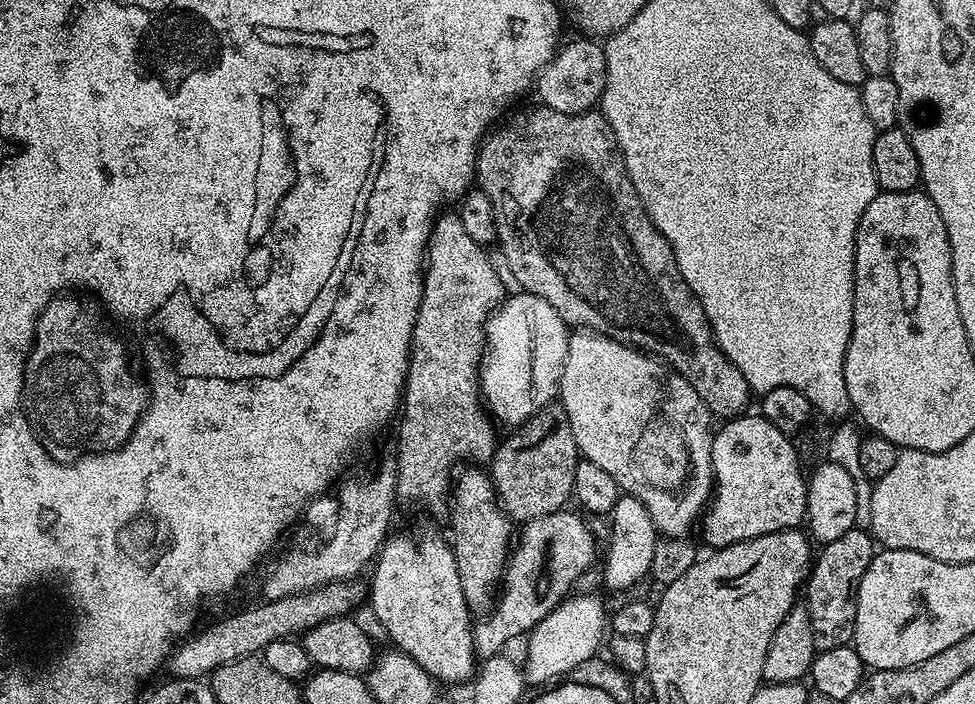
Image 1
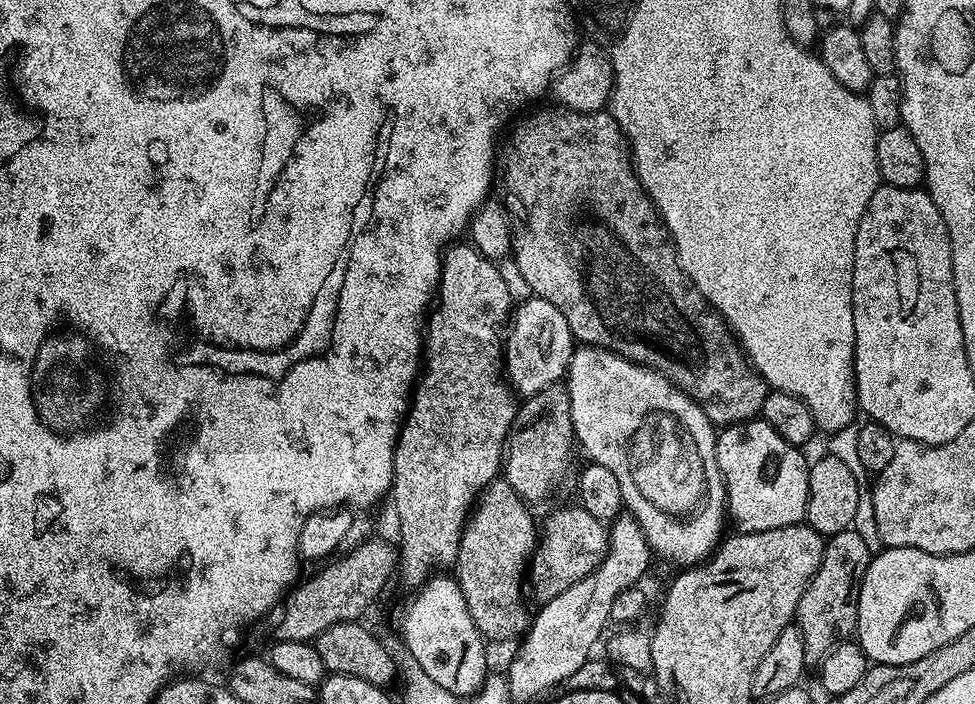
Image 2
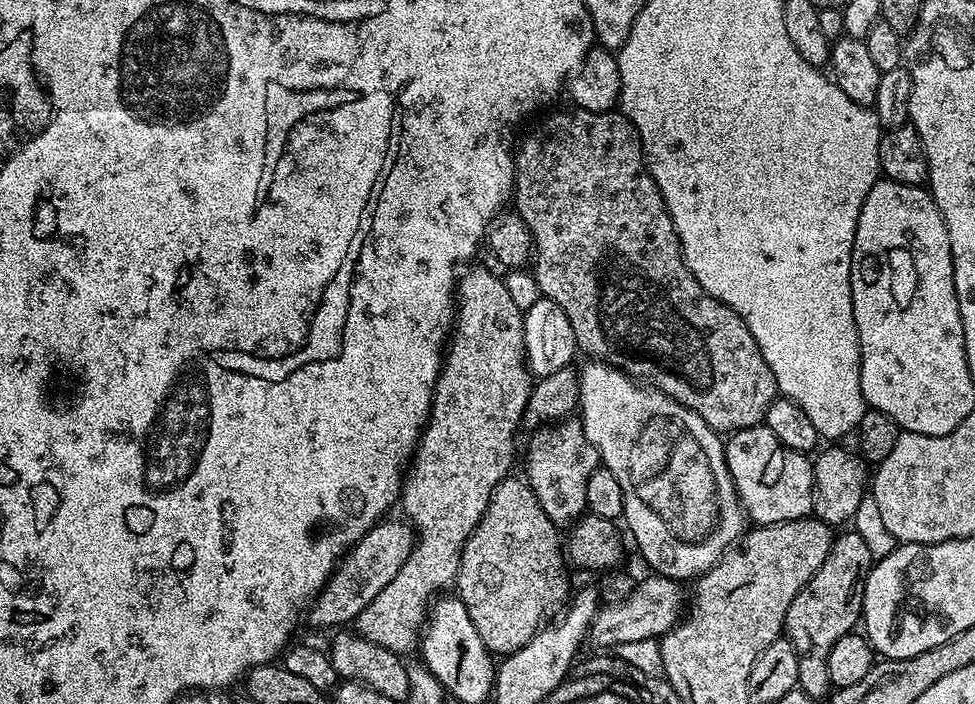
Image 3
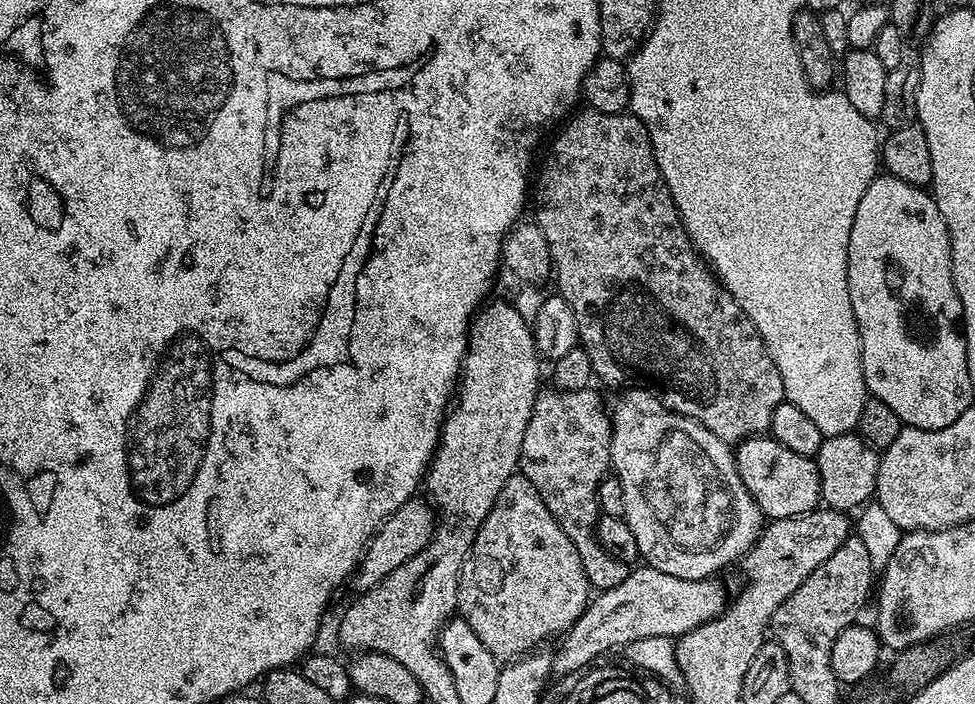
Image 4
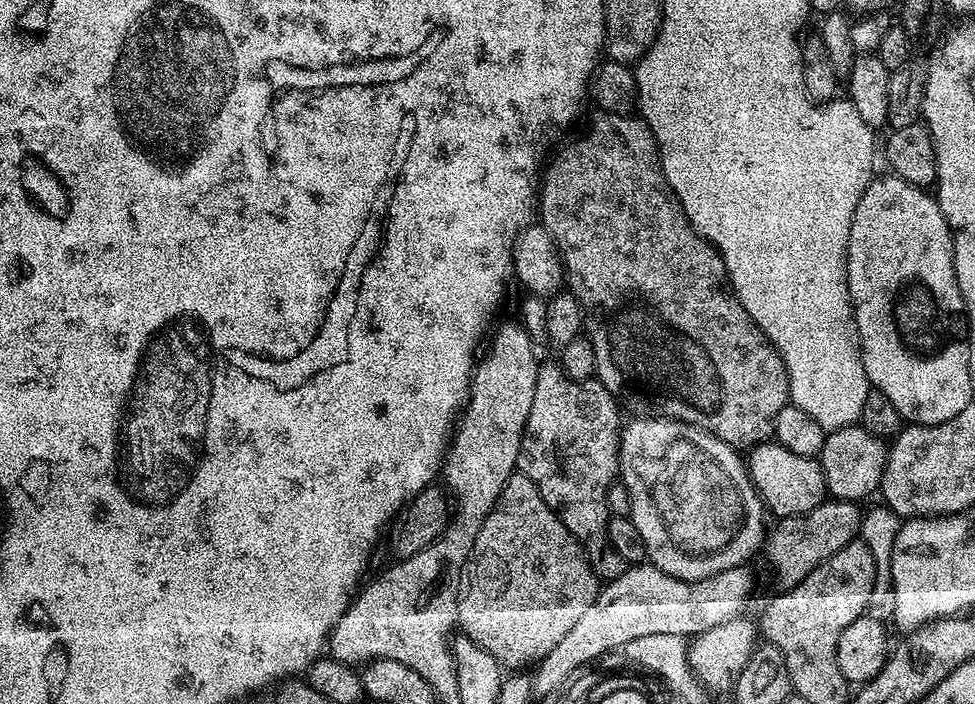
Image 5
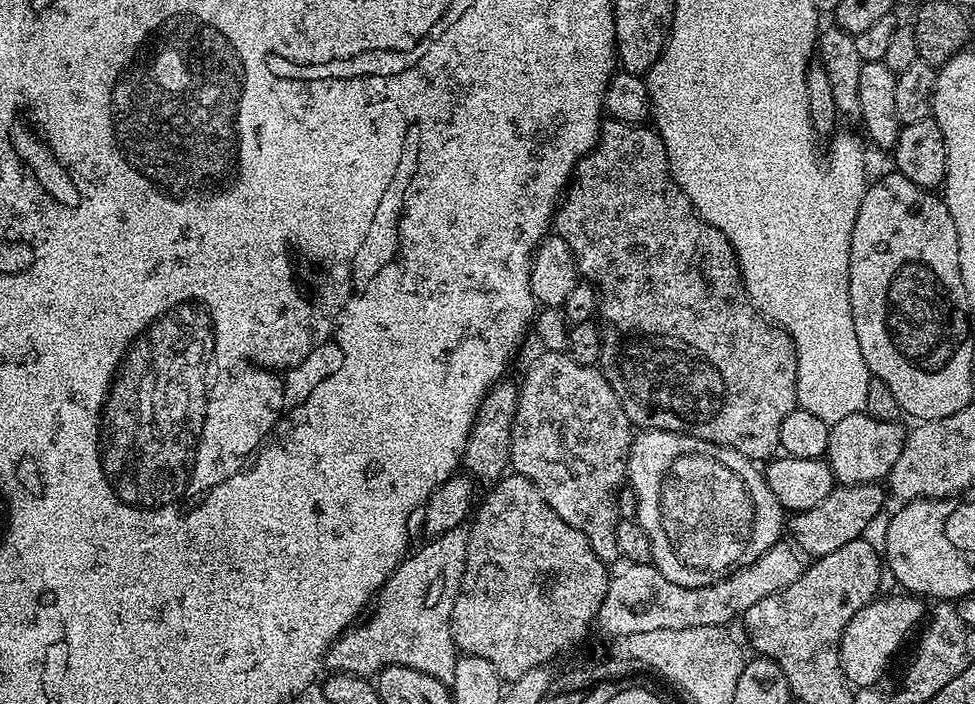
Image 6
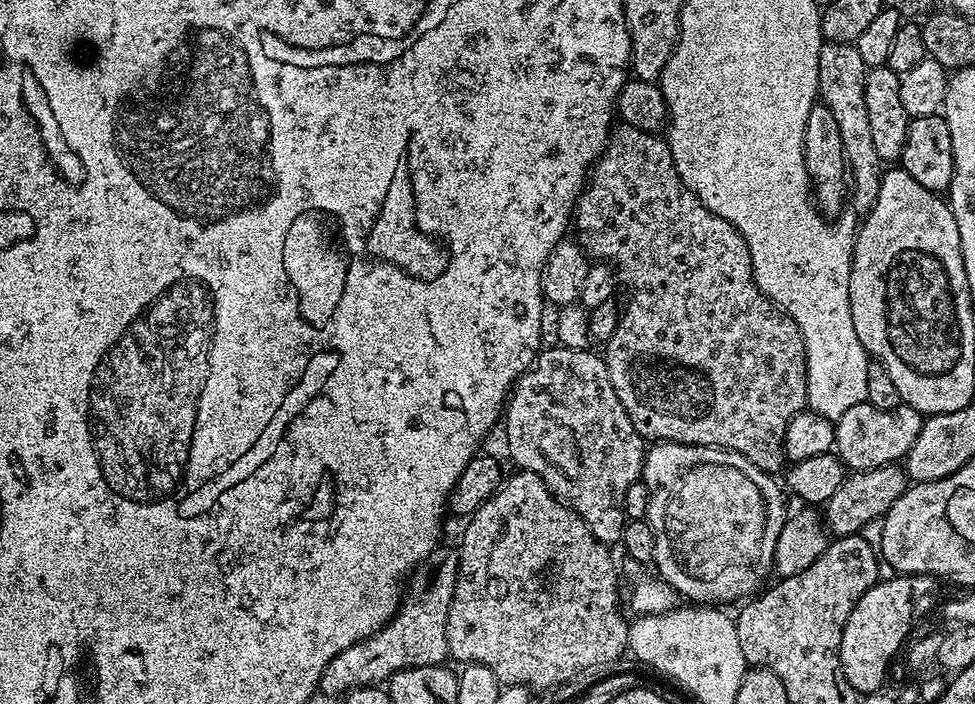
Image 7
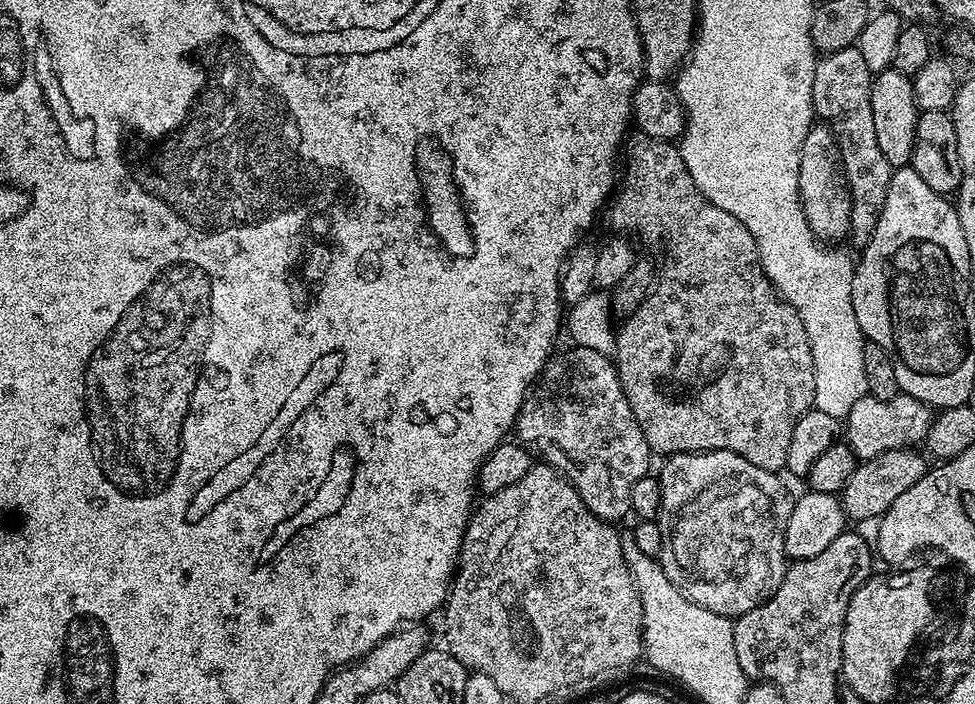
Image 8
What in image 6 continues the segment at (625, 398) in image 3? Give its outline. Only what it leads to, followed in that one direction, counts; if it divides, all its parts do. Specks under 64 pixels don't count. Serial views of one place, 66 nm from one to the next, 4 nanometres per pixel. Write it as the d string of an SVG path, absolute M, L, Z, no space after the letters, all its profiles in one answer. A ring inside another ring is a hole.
M653 428L641 431L629 450L627 483L638 494L635 520L650 534L652 564L670 582L678 582L678 586L706 586L745 568L766 554L786 528L785 509L774 498L774 490L770 490L763 471L753 461L733 448L723 448L681 432Z

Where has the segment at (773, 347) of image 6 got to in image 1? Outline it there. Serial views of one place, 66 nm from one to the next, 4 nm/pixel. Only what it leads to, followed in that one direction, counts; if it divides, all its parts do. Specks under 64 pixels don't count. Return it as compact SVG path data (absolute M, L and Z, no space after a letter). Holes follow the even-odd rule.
M535 107L529 112L522 113L521 116L514 117L509 124L501 123L495 130L489 131L476 153L476 176L478 177L479 191L486 193L494 206L498 251L506 254L506 262L510 262L510 270L514 270L514 275L521 282L523 291L542 298L542 302L550 302L550 306L554 306L554 310L558 310L558 318L562 318L569 329L597 332L612 340L630 344L632 347L640 349L641 352L656 357L657 360L663 360L669 368L682 374L682 378L686 378L686 382L690 382L690 386L694 386L694 390L698 390L698 398L702 398L702 402L713 417L731 418L741 415L747 409L744 407L748 404L748 396L750 397L748 383L742 378L738 368L722 354L722 350L712 339L712 328L708 324L702 306L690 290L690 286L686 286L686 282L678 270L676 259L672 253L672 244L666 242L664 235L656 229L630 182L628 171L624 165L624 155L620 153L620 147L614 138L614 130L610 126L610 122L606 122L606 118L596 110L566 114L553 108Z

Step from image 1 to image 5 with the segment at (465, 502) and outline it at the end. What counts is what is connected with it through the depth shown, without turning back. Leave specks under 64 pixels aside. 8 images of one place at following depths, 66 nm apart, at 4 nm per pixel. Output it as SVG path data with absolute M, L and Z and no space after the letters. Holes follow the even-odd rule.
M513 474L506 482L506 486L502 486L502 494L498 498L498 502L492 508L492 513L488 515L486 522L482 522L482 530L478 530L476 541L472 543L472 555L469 556L466 565L466 583L460 590L456 622L459 631L464 631L461 632L463 639L482 646L482 650L486 650L486 654L494 654L494 658L500 663L501 669L524 670L527 664L529 666L535 665L546 654L550 654L550 650L554 650L554 646L558 646L558 642L562 642L562 638L566 638L566 630L571 630L574 627L574 622L578 622L578 618L582 618L586 606L595 602L597 591L598 577L591 565L588 564L584 545L576 540L574 534L562 524L556 513L552 512L550 506L542 500L542 495L538 492L538 486L524 475Z

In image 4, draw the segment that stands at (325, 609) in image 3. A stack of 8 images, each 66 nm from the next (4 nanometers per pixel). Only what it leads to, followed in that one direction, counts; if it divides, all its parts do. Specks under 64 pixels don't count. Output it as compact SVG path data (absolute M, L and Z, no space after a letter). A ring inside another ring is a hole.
M413 498L404 503L392 516L381 524L379 530L372 535L368 547L360 558L360 565L354 573L356 592L369 592L371 588L383 582L384 579L398 566L402 566L411 556L418 554L432 541L432 534L436 531L438 523L437 513L427 499Z

